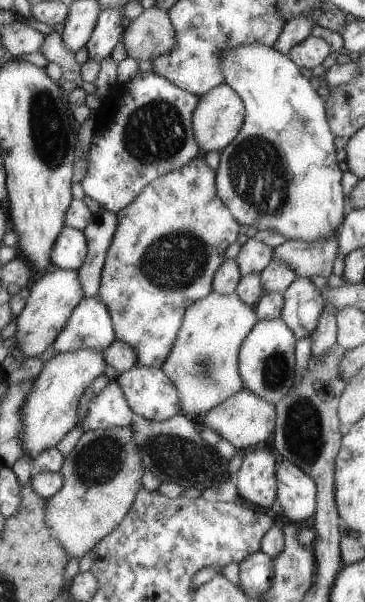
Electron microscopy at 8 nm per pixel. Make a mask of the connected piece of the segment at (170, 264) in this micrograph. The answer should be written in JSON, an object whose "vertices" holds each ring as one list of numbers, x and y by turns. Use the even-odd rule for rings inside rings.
{"vertices":[[204,158,160,175,142,189,128,206,116,212,118,224,101,270,98,296,110,312,116,339,136,348,136,365,162,368,176,340,184,314,212,290,226,248,236,242,242,227,217,195,216,171]]}

